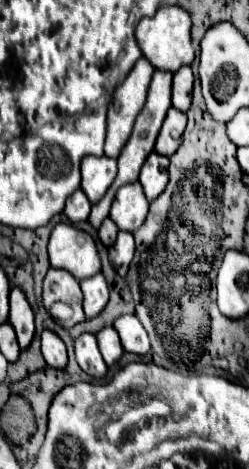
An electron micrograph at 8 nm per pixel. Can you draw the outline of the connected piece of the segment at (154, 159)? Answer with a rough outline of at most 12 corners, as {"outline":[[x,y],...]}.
{"outline":[[152,152],[138,176],[148,202],[168,184],[168,158]]}

